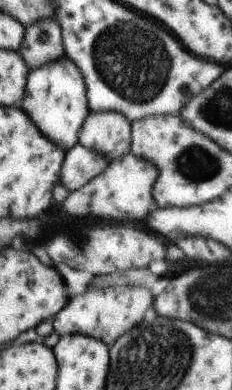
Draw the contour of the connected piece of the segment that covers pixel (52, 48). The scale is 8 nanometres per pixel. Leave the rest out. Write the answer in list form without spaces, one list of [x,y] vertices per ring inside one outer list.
[[[40,19],[38,23],[25,27],[24,39],[18,52],[29,70],[67,57],[60,24],[55,19]]]

